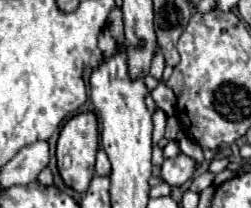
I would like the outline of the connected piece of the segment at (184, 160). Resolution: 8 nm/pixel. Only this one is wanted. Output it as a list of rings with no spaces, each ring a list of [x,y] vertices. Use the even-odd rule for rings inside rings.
[[[178,154],[176,158],[164,160],[162,164],[162,180],[172,186],[182,186],[186,180],[194,176],[194,172],[196,172],[196,160],[186,154]]]

